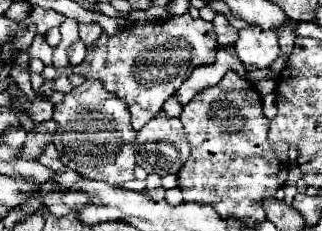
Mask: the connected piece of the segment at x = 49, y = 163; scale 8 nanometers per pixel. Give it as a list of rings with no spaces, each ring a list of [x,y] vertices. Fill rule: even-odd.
[[[47,144],[47,150],[43,150],[43,154],[37,158],[37,162],[41,162],[43,166],[51,168],[51,170],[65,170],[63,162],[59,160],[57,150],[53,148],[53,144]]]

